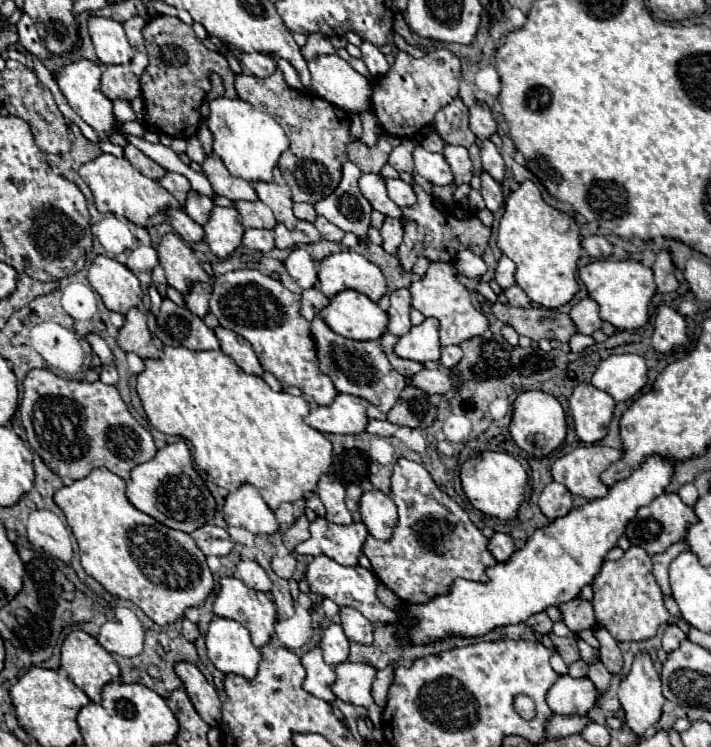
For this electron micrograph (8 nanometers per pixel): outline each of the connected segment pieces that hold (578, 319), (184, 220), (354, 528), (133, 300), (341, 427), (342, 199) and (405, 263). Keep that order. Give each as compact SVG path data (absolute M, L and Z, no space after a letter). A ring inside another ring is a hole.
M586 297L582 301L578 301L572 309L570 309L570 319L572 323L576 325L576 331L578 333L584 333L584 335L592 335L596 329L600 329L602 325L602 319L598 317L598 305L594 299Z
M168 209L166 211L168 223L172 225L172 229L186 241L186 243L198 243L204 239L204 229L202 225L194 223L184 209ZM194 235L194 237L192 237Z
M316 517L310 523L310 539L298 543L294 553L302 555L328 555L340 565L358 565L362 543L368 531L362 521L350 525L330 523L326 517Z
M98 255L92 261L88 281L110 311L126 315L128 309L138 307L142 301L142 289L136 275L108 255Z
M340 393L332 405L316 407L306 415L306 425L318 429L320 433L362 433L368 417L366 417L368 403L354 395Z
M346 161L342 165L340 185L330 197L318 201L314 209L318 215L338 225L342 231L352 231L354 235L358 235L358 239L366 239L372 207L358 189L360 177L362 177L362 171L352 161Z
M412 183L412 189L418 197L418 201L410 207L402 207L402 229L404 229L404 239L398 247L398 259L404 271L412 271L412 265L416 263L418 257L426 257L430 261L454 261L456 255L464 249L470 249L472 253L476 253L478 257L484 255L486 247L488 247L488 239L492 235L492 229L486 227L476 215L470 217L456 217L452 211L438 207L438 203L434 201L434 197L424 191L418 183Z

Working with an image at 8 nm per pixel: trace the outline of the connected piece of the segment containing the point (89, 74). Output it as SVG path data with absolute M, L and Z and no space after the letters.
M78 59L70 65L64 65L60 71L54 73L54 79L62 91L62 95L66 97L68 105L90 125L94 127L100 135L108 135L114 133L112 127L118 125L114 115L112 115L112 101L104 97L104 93L100 91L100 75L102 75L102 67L88 61L88 59Z

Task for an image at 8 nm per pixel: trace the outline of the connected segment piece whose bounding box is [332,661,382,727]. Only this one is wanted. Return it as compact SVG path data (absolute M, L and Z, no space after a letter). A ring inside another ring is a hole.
M340 663L336 665L336 681L332 693L336 699L350 705L364 705L370 709L370 721L374 727L382 727L382 709L372 701L370 687L376 677L376 669L366 663Z

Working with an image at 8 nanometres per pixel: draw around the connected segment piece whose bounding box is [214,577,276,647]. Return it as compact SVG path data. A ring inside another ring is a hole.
M222 577L220 591L214 601L214 613L218 617L234 619L242 623L256 647L266 645L274 635L276 607L268 593L246 587L238 577Z

